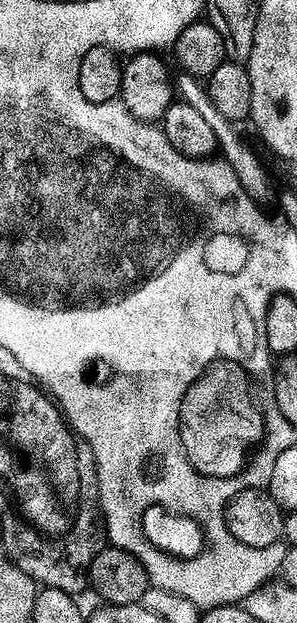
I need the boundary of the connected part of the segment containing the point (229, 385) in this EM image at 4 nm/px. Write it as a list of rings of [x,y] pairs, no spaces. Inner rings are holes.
[[[214,360],[205,367],[205,372],[187,390],[181,404],[181,448],[185,451],[188,464],[200,476],[236,476],[251,460],[251,453],[260,445],[265,435],[265,417],[255,399],[255,392],[249,389],[246,365],[235,360]]]

